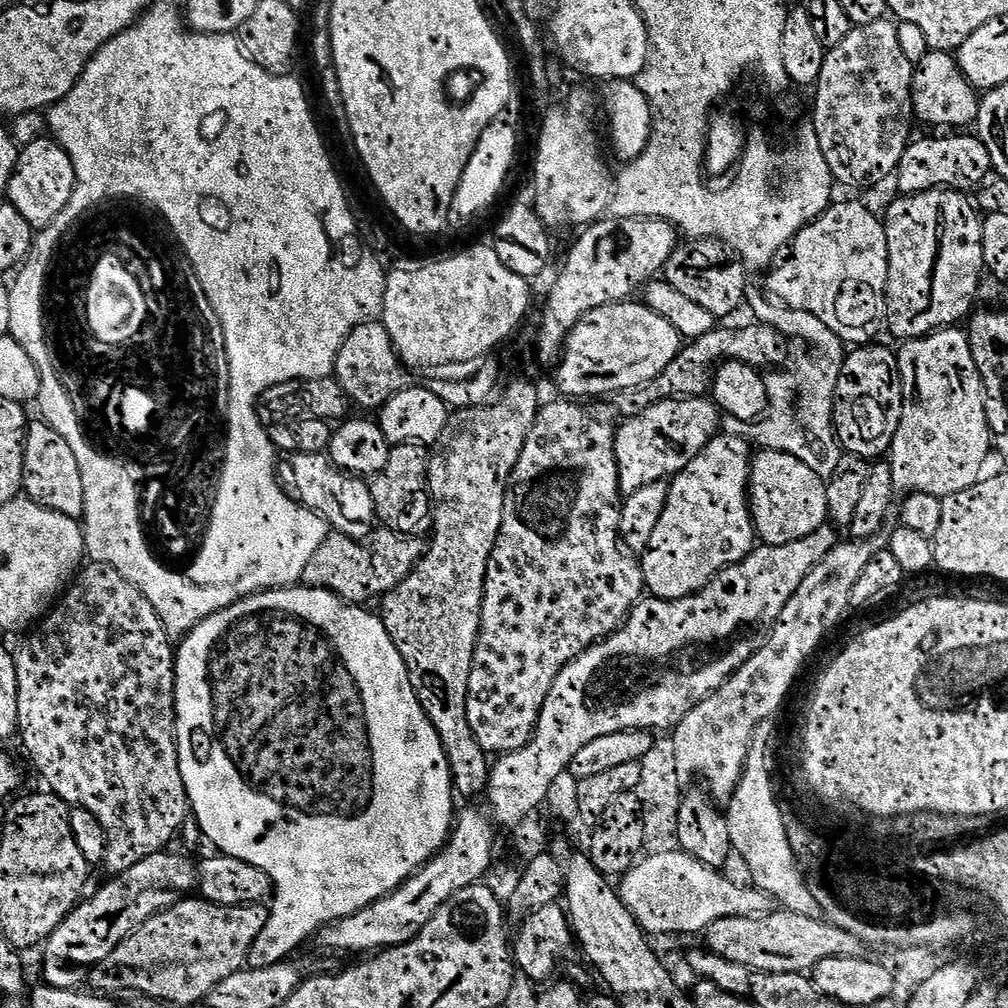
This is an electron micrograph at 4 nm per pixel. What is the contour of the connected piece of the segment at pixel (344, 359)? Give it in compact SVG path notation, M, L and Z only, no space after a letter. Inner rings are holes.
M361 322L345 338L344 344L336 351L334 375L342 390L353 405L375 409L397 391L396 379L400 376L402 361L396 355L396 348L383 323Z

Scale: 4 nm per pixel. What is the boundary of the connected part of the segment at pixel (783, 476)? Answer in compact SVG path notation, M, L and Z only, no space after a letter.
M760 450L750 460L748 473L748 507L752 514L752 527L758 533L760 540L769 545L781 544L789 538L798 538L807 535L815 528L825 525L829 515L827 506L827 492L825 481L815 472L813 465L788 453Z

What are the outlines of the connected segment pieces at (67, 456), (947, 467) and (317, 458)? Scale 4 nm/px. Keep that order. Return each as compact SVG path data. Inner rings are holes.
M43 419L27 425L24 433L24 483L23 491L29 497L53 506L62 513L75 518L83 517L84 495L82 494L82 476L78 470L78 458L70 450L70 442L58 434Z
M960 326L941 327L924 336L905 339L896 352L898 392L902 397L899 401L900 421L897 424L895 421L891 429L892 449L886 455L886 460L892 466L893 486L896 490L904 488L903 490L928 492L941 498L951 492L960 492L969 484L975 483L985 471L983 468L988 460L988 451L993 451L992 427L988 424L984 409L984 386L980 383L967 331L958 327Z
M298 450L290 460L290 480L299 501L315 511L333 529L345 535L353 535L356 530L354 526L364 524L375 517L371 485L367 485L363 477L339 469L325 453Z

